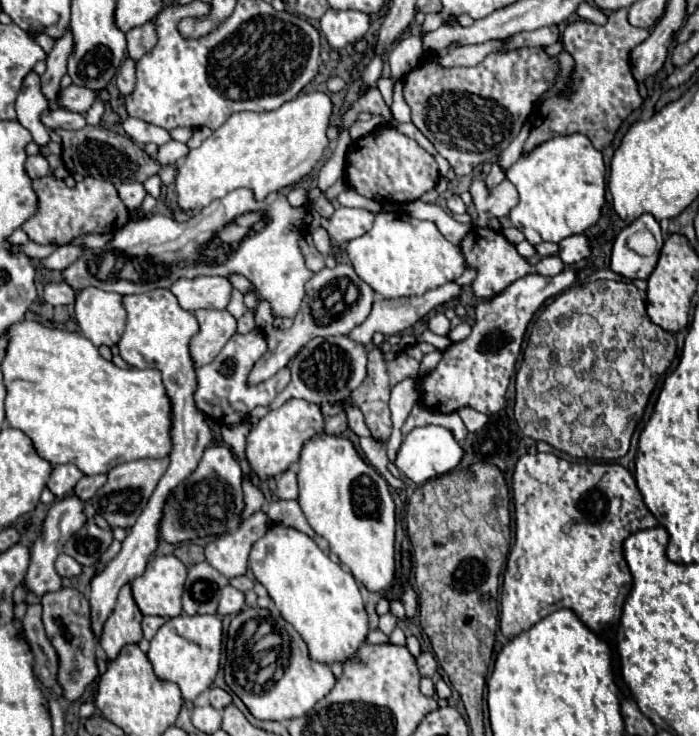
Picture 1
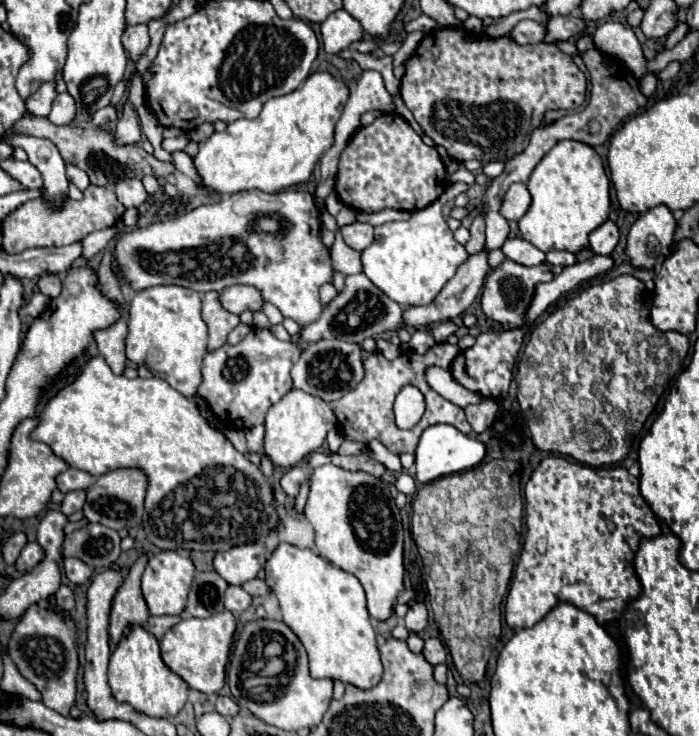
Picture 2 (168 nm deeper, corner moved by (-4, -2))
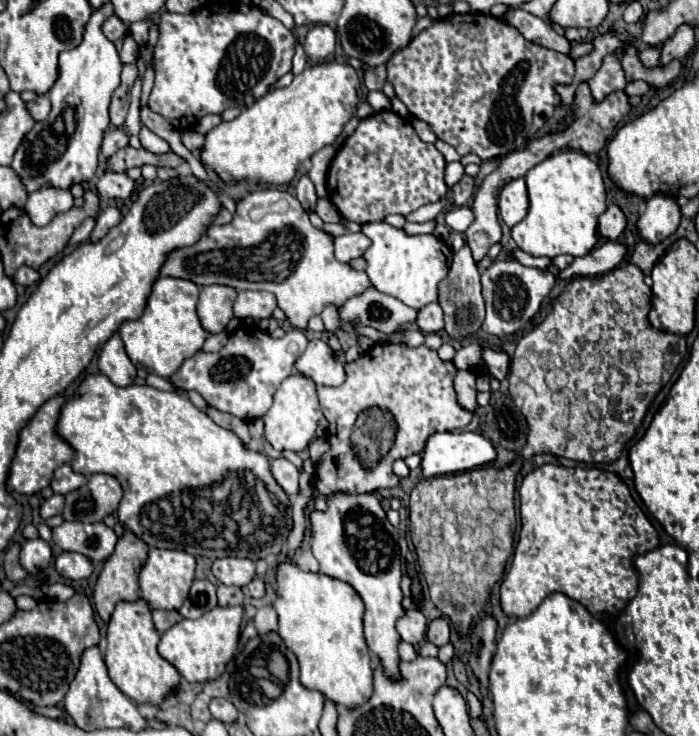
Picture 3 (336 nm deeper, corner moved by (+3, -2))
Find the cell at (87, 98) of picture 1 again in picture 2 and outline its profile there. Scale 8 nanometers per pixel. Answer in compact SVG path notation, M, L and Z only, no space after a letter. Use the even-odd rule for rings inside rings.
M57 94L53 100L53 108L49 114L49 122L53 124L71 124L75 118L75 100L65 94Z

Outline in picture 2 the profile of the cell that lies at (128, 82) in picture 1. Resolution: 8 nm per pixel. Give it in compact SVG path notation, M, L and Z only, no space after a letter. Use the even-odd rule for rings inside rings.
M131 102L123 104L123 116L117 122L117 128L113 132L115 142L121 146L129 146L129 144L137 144L141 140L141 126L139 120L135 116L135 110L131 106Z

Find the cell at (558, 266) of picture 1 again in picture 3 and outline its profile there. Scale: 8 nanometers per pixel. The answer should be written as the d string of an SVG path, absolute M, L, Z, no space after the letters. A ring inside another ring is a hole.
M494 260L482 272L482 296L486 302L486 320L482 330L494 336L508 336L524 328L540 310L542 300L554 286L554 276L548 270L526 268L516 260Z

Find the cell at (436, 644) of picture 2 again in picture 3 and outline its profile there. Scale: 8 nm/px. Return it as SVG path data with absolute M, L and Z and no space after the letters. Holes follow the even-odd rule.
M438 618L434 620L430 626L428 626L428 632L426 632L426 640L432 642L434 646L444 646L450 638L450 626L448 626L448 620L446 618Z

